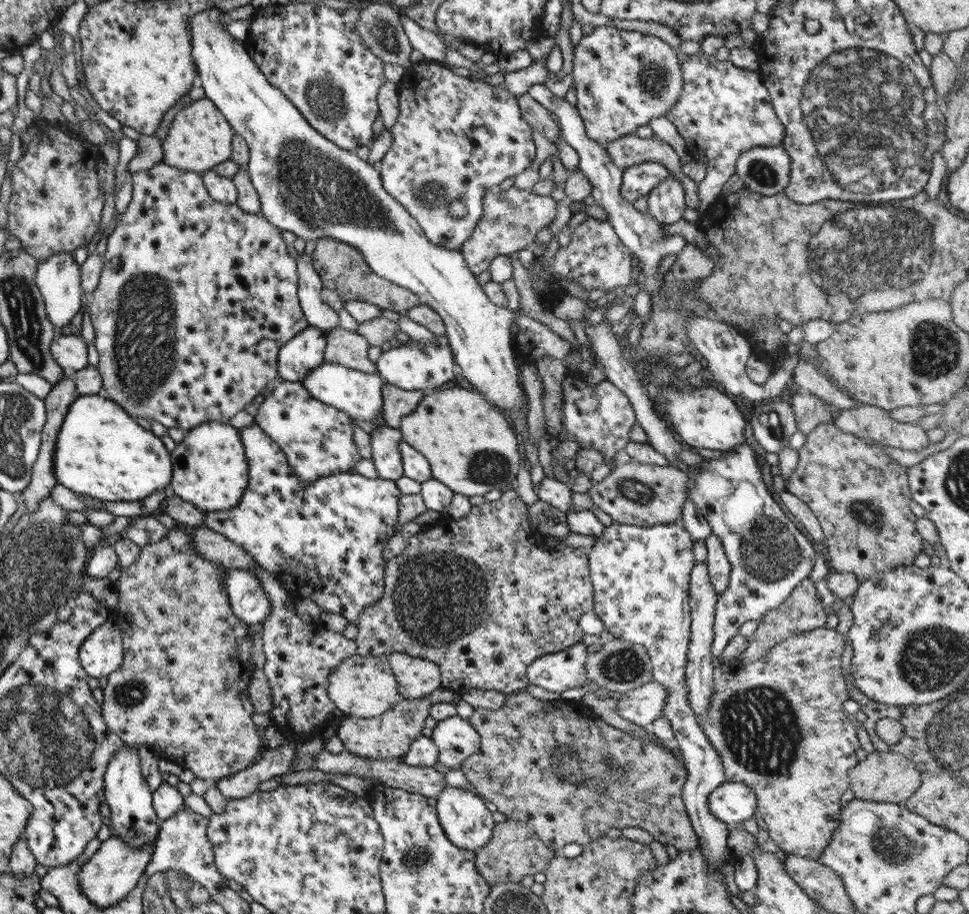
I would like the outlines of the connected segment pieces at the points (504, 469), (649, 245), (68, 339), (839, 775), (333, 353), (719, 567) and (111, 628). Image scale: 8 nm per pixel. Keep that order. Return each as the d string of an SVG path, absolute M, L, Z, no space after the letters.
M460 386L447 387L437 392L434 389L431 392L427 391L412 414L402 416L398 432L402 441L425 458L432 478L447 486L454 494L469 497L483 495L489 490L510 489L522 466L519 437L511 423L499 412L483 403L477 392Z
M535 83L528 88L529 96L538 102L543 108L551 110L559 119L563 140L573 148L579 158L577 168L587 177L587 181L591 184L591 197L593 202L607 212L607 221L613 227L615 234L619 240L632 252L633 256L641 263L640 272L645 274L642 290L647 290L650 298L657 296L659 286L663 284L663 274L659 272L659 264L665 256L676 255L686 244L686 240L681 236L663 236L663 225L646 212L639 212L632 208L619 193L621 186L622 170L613 166L605 148L593 140L589 140L585 136L585 128L577 109L571 106L564 98L557 98L545 87L544 83Z
M58 335L49 344L51 357L66 373L87 366L87 346L74 335Z
M823 626L785 637L779 643L775 643L773 647L769 647L767 653L763 653L763 658L759 657L759 659L749 664L743 665L736 660L732 663L720 664L713 668L713 691L711 691L711 699L709 699L705 719L699 720L703 734L716 750L722 762L724 780L743 783L753 790L753 794L757 798L756 813L767 826L765 833L775 842L779 849L787 854L801 856L801 858L816 859L823 852L831 833L839 825L839 816L842 809L841 794L847 788L850 788L847 772L858 762L857 757L855 757L855 750L859 748L859 740L855 733L855 725L845 717L846 712L843 711L841 706L849 697L846 680L841 677L839 666L839 657L843 648L844 641L841 634L835 628L828 629Z
M337 326L325 333L323 360L337 363L359 372L376 373L376 365L367 359L369 344L363 336Z
M710 535L705 541L707 555L704 565L709 576L709 582L713 586L717 597L725 590L730 573L729 562L727 562L725 550L721 547L719 540Z
M108 619L99 624L81 642L78 659L87 677L98 679L114 672L123 659L121 632L118 626Z

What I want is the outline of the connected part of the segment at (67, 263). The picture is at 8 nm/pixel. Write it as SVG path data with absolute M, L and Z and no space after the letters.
M59 252L49 256L45 261L38 263L35 273L35 284L45 304L45 316L56 329L69 324L75 314L81 310L81 286L79 266L76 264L73 253Z

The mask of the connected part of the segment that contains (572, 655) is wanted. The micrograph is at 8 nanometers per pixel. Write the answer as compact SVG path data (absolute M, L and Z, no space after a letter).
M579 641L559 652L545 653L532 660L526 671L528 684L540 686L547 692L563 692L587 683L584 664L587 653Z

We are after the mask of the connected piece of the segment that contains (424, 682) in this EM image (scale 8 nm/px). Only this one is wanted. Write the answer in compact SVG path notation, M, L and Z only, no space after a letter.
M391 652L384 659L403 699L422 697L441 688L440 670L435 663L398 652Z

